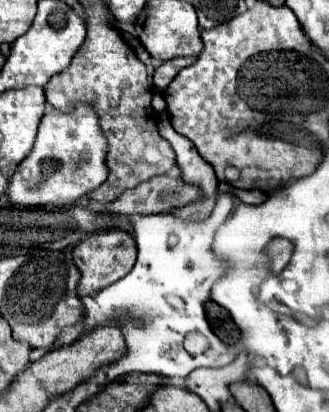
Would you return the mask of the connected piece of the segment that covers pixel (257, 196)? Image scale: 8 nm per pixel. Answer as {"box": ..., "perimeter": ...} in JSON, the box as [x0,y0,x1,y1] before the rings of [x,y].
{"box":[234,189,266,205],"perimeter":[[[236,189],[234,193],[236,193],[236,197],[238,197],[240,201],[244,201],[244,203],[248,203],[248,205],[260,205],[260,203],[264,203],[264,199],[266,199],[266,195],[264,195],[262,191],[258,191],[258,189],[252,189],[252,191],[240,191],[240,189]]]}

